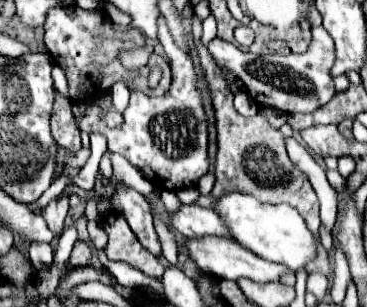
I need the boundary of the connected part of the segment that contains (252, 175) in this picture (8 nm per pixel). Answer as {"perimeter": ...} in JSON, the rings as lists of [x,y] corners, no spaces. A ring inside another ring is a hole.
{"perimeter":[[[192,18],[192,34],[198,46],[198,56],[200,56],[200,66],[204,68],[204,76],[208,80],[208,88],[212,94],[212,102],[216,108],[216,128],[218,128],[218,156],[216,156],[216,184],[214,190],[210,192],[212,198],[220,198],[228,192],[242,192],[250,194],[260,202],[266,204],[290,204],[300,212],[300,216],[306,220],[306,226],[314,236],[318,236],[318,256],[314,258],[312,264],[306,266],[308,272],[320,270],[328,276],[330,272],[330,260],[326,250],[322,248],[320,242],[320,214],[318,214],[318,198],[314,188],[310,186],[306,174],[290,160],[286,148],[284,148],[284,138],[280,130],[270,128],[264,116],[256,114],[254,118],[244,118],[236,112],[232,100],[234,94],[230,92],[228,84],[220,76],[212,56],[206,52],[206,48],[200,44],[200,34],[202,34],[202,22],[198,18]]]}

